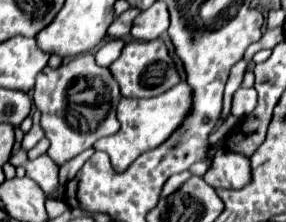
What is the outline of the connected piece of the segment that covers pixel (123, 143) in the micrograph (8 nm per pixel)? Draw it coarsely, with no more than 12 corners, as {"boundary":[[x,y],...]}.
{"boundary":[[186,80],[120,100],[120,132],[100,138],[116,172],[160,146],[192,112]]}

